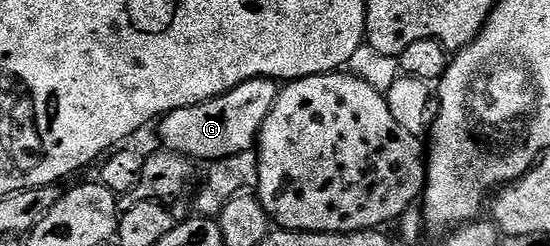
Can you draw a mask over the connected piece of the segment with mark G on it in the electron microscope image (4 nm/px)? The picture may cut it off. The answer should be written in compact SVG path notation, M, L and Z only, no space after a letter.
M258 77L199 105L169 111L157 121L159 141L163 144L160 146L168 153L179 153L195 163L210 163L229 155L252 152L265 119L269 119L269 111L273 111L273 103L277 103L280 88L280 82Z

